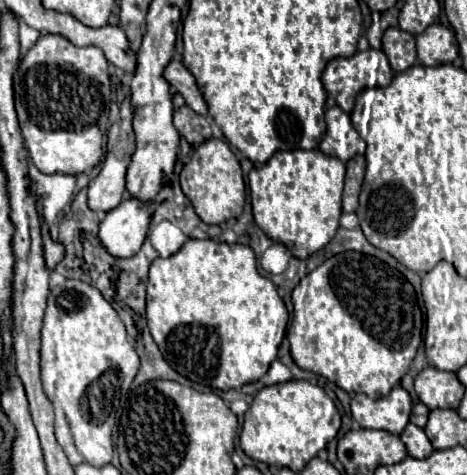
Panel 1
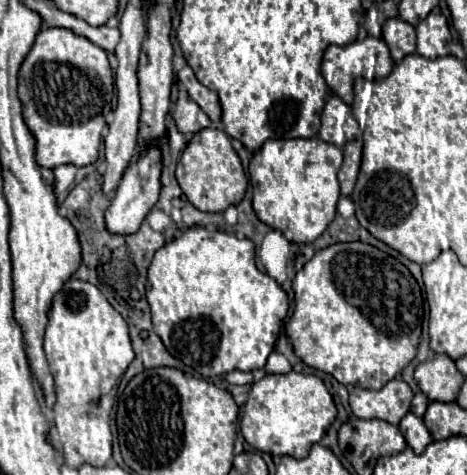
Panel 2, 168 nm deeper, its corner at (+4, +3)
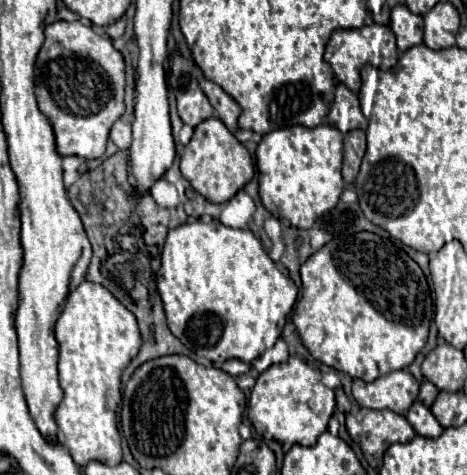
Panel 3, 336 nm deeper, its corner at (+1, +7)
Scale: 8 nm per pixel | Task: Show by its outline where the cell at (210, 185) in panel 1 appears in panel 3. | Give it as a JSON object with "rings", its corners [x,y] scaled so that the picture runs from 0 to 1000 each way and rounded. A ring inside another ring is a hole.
{"rings":[[[452,244],[418,265],[418,282],[388,328],[388,366],[426,408],[473,429],[495,421],[542,375],[542,337],[529,312],[486,274],[478,253]]]}

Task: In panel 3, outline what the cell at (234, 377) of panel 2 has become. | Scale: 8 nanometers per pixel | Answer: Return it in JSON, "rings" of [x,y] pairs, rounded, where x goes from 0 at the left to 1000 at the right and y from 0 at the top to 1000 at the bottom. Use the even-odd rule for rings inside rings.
{"rings":[[[482,758],[473,766],[473,775],[482,783],[490,783],[495,792],[516,792],[516,787],[529,787],[533,783],[533,766],[520,762],[520,758]]]}

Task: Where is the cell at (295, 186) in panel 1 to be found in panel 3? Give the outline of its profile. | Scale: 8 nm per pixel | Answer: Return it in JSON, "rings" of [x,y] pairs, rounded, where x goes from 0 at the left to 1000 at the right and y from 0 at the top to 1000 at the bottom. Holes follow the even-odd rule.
{"rings":[[[704,261],[675,269],[623,265],[597,269],[563,286],[550,307],[555,358],[555,413],[563,434],[593,459],[619,463],[632,480],[666,480],[670,467],[717,438],[734,404],[730,337],[734,337],[734,282]]]}

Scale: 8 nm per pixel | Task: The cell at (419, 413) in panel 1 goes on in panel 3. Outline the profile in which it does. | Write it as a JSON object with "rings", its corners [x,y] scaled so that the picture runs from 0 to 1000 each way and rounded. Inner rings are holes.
{"rings":[[[906,800],[906,808],[901,808],[901,825],[897,825],[897,846],[906,846],[910,855],[923,855],[936,829],[940,829],[936,813],[923,808],[919,800]]]}

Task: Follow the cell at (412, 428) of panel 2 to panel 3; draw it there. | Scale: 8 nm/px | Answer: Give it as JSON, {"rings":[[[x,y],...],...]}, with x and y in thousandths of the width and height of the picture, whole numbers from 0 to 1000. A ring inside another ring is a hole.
{"rings":[[[884,846],[884,855],[867,872],[867,880],[880,888],[889,909],[901,914],[901,918],[931,922],[931,918],[940,918],[949,909],[949,897],[931,884],[923,863],[914,855],[906,855],[901,846]]]}

